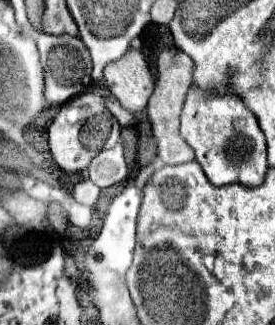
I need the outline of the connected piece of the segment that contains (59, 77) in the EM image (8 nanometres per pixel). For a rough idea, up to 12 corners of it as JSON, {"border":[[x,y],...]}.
{"border":[[36,33],[46,97],[66,103],[90,83],[80,37]]}

